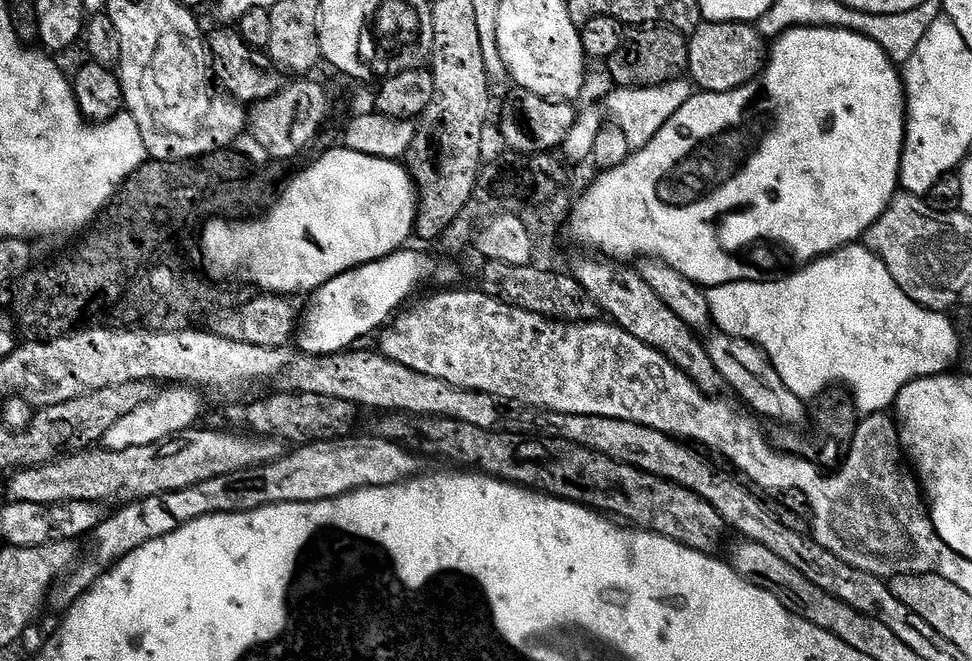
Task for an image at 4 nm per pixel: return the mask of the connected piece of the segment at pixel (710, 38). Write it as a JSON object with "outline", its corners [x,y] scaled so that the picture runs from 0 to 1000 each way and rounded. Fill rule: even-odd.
{"outline":[[[735,30],[721,38],[720,44],[717,41],[711,50],[706,98],[706,109],[720,126],[717,129],[721,135],[733,136],[738,130],[752,129],[764,116],[761,115],[764,109],[773,110],[783,95],[788,79],[788,67],[773,35],[759,30]]]}

